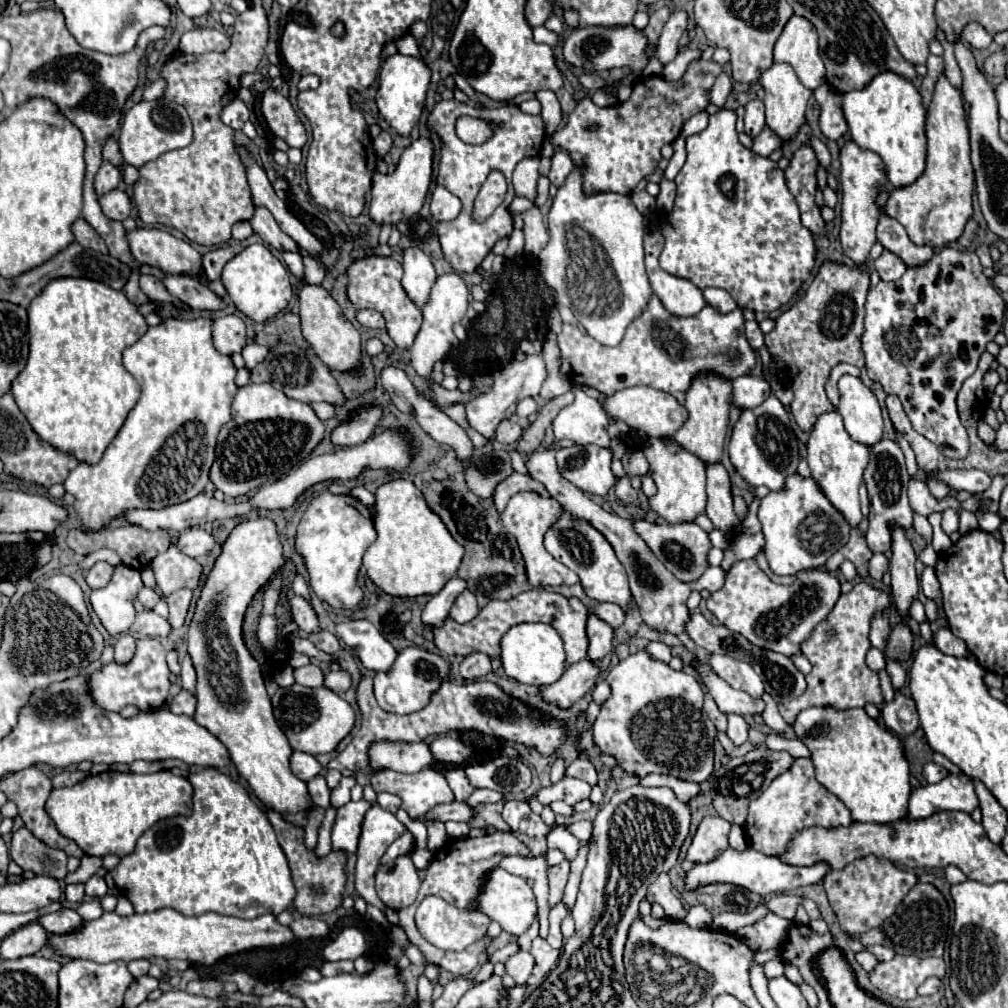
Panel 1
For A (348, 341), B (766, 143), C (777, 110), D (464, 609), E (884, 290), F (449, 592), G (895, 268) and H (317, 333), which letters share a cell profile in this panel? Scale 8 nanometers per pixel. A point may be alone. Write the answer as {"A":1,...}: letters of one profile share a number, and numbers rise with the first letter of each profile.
{"A":1,"B":2,"C":3,"D":4,"E":5,"F":6,"G":7,"H":1}

